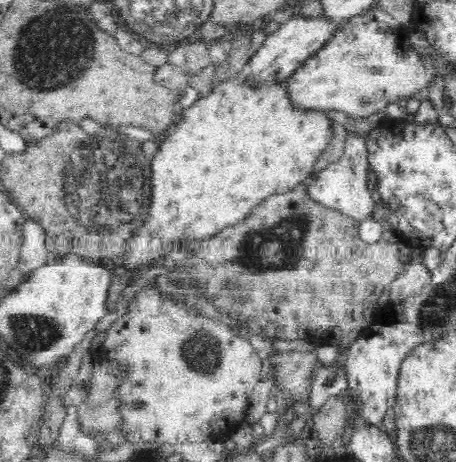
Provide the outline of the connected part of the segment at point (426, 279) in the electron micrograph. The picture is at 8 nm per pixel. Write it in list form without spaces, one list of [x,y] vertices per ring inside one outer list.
[[[414,260],[410,264],[402,264],[399,271],[394,271],[390,283],[390,302],[404,301],[404,298],[414,297],[422,292],[424,286],[430,283],[432,273],[424,260]]]

